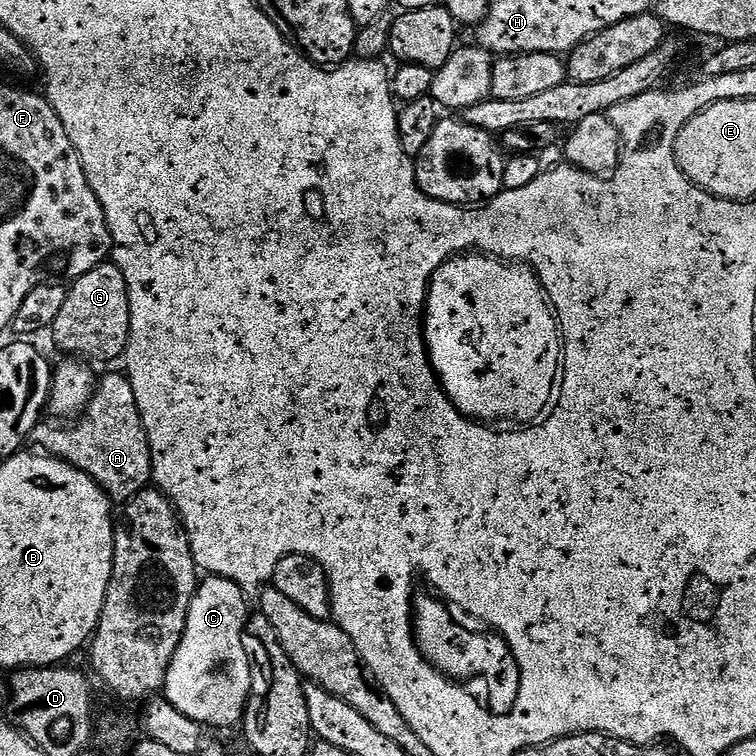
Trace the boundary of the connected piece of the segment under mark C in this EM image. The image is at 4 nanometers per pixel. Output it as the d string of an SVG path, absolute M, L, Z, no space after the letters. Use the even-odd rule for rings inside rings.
M209 575L201 579L196 597L190 602L188 621L178 642L178 650L172 655L172 661L166 670L162 696L186 718L195 720L201 726L213 724L216 728L228 728L231 724L239 725L242 720L241 709L252 694L254 660L252 664L248 648L244 645L250 609L244 600L247 600L245 592L226 578Z

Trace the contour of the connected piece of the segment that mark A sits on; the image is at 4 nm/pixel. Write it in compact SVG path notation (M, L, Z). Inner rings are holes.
M112 372L109 376L99 377L96 392L87 408L73 419L65 428L51 428L47 422L37 424L36 429L28 435L28 444L41 453L65 460L70 466L82 470L108 495L109 500L123 506L133 500L137 494L153 483L150 446L146 438L144 423L134 398L134 386L130 386L127 375Z

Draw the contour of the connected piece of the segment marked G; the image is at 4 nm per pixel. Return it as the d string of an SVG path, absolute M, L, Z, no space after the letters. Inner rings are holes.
M115 262L99 264L94 270L71 281L68 297L58 310L50 329L52 340L72 358L119 361L130 338L130 298L128 283Z

